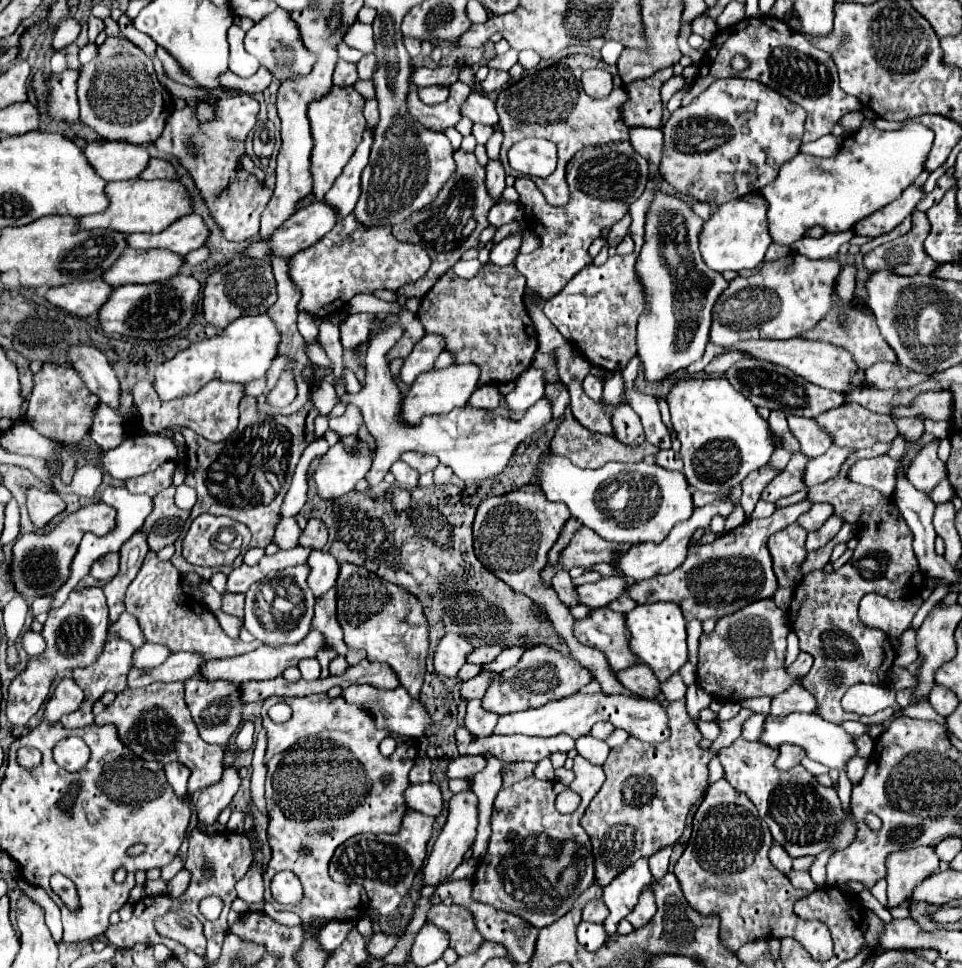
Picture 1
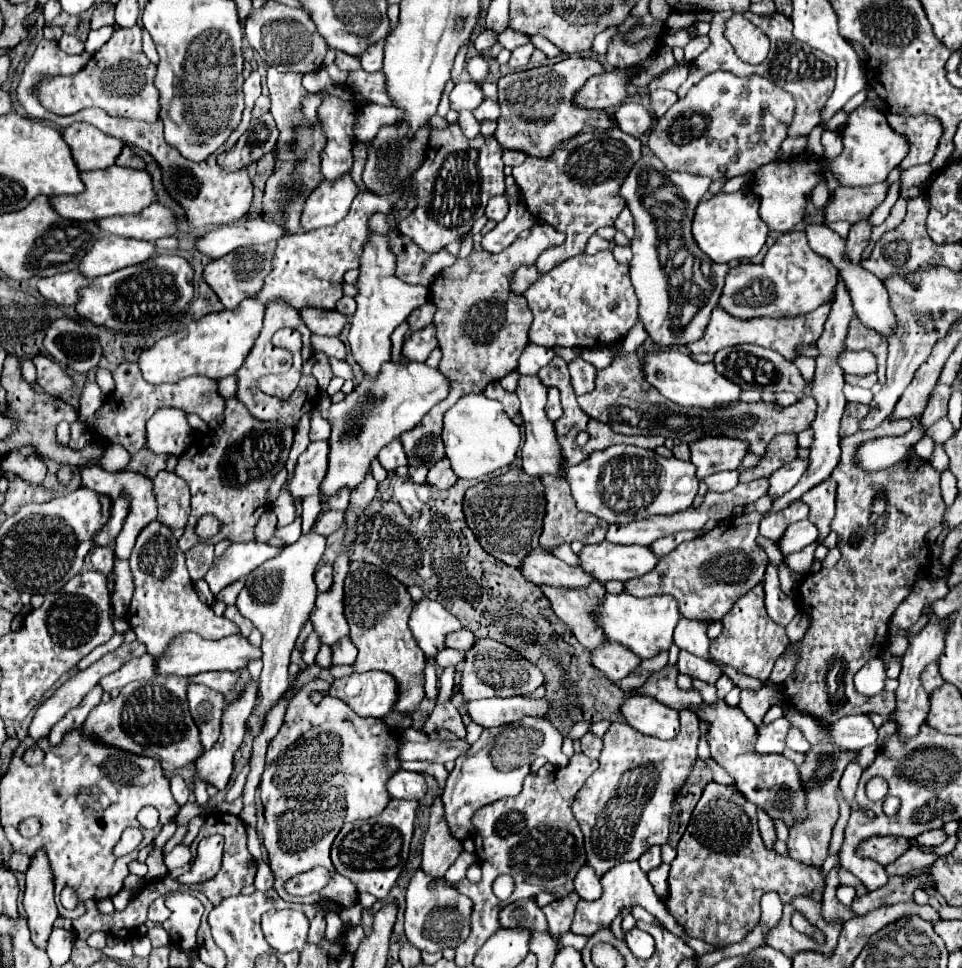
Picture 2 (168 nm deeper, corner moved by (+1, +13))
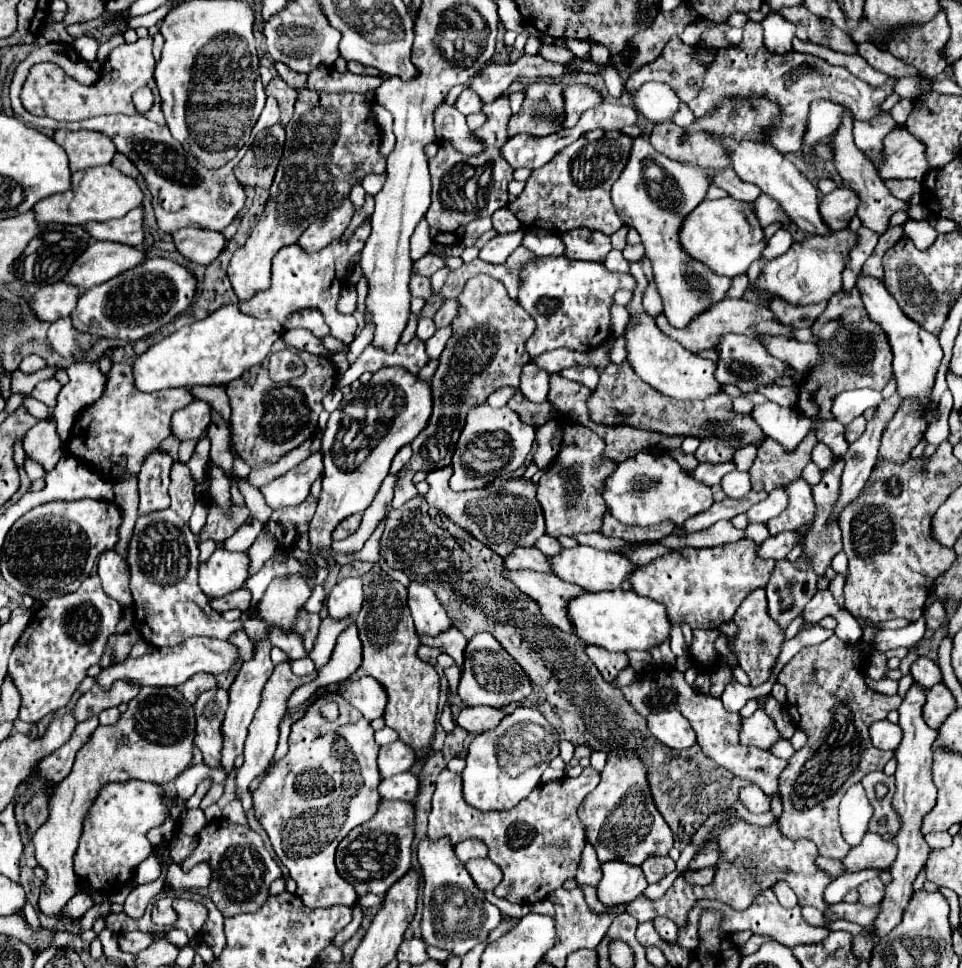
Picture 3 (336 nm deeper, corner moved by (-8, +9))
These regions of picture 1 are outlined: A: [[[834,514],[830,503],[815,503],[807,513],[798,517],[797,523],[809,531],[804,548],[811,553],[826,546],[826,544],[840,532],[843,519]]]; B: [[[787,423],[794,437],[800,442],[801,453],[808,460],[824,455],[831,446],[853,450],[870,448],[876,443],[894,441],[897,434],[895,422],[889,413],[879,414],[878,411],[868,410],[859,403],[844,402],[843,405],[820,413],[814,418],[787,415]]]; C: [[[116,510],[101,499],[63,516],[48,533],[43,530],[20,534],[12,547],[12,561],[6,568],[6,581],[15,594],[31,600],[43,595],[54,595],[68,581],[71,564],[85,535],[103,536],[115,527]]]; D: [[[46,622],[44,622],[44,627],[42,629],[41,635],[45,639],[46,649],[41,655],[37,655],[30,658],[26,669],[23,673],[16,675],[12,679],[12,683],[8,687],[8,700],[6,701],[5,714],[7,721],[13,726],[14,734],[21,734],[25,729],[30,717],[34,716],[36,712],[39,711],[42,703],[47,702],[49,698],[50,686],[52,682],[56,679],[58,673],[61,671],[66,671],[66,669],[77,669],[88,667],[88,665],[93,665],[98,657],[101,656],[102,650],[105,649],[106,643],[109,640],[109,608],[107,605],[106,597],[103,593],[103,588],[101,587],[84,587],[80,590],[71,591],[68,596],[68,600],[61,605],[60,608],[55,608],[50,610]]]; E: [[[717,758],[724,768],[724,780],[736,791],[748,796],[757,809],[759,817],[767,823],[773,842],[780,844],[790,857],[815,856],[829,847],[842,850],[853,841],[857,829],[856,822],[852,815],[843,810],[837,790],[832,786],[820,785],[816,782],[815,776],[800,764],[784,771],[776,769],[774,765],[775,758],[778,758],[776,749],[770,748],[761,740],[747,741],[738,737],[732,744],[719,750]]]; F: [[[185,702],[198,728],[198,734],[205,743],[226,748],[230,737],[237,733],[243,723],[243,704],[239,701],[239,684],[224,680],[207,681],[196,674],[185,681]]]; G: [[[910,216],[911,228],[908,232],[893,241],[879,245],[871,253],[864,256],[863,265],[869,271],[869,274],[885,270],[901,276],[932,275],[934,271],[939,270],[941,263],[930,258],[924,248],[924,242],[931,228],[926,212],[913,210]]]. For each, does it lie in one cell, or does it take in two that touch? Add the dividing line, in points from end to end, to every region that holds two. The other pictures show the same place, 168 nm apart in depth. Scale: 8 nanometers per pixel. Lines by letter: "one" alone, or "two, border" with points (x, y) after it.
A: two, border (833, 515), (820, 528), (809, 532)
B: two, border (813, 418), (814, 423), (821, 430), (829, 434), (832, 445)
C: one
D: one
E: one
F: one
G: one

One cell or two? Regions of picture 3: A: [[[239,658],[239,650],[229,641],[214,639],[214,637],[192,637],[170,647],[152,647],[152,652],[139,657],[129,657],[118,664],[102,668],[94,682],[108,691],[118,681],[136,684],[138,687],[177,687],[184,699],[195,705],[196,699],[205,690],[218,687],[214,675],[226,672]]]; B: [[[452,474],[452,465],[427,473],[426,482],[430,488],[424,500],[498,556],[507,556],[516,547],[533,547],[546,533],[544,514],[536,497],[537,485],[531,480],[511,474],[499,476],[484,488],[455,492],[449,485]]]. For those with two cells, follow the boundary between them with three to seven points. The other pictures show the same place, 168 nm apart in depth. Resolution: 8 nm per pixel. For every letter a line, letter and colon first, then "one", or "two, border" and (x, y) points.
A: two, border (213, 675), (209, 672), (201, 671), (176, 686)
B: one

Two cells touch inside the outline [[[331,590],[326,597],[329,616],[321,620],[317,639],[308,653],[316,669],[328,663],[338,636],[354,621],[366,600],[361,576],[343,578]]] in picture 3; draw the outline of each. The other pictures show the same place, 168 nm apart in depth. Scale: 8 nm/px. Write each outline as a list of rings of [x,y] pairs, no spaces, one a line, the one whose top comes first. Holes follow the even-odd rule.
[[[343,578],[331,590],[326,597],[330,618],[345,620],[348,617],[357,617],[366,600],[363,578]]]
[[[330,615],[321,620],[317,639],[312,650],[308,653],[308,657],[314,661],[316,669],[320,669],[328,663],[338,636],[353,621],[353,617],[348,617],[345,620],[333,620]]]

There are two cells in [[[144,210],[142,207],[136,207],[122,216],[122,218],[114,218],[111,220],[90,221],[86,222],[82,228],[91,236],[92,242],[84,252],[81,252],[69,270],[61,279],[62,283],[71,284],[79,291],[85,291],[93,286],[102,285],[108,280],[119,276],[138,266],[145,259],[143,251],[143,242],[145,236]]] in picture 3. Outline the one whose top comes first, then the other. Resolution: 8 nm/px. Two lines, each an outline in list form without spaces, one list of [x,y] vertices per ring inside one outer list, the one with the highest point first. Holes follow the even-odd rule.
[[[136,207],[122,216],[111,220],[86,222],[82,228],[92,241],[110,241],[143,249],[145,236],[144,210]]]
[[[92,241],[73,260],[61,281],[85,291],[135,268],[144,259],[143,249],[118,242]]]

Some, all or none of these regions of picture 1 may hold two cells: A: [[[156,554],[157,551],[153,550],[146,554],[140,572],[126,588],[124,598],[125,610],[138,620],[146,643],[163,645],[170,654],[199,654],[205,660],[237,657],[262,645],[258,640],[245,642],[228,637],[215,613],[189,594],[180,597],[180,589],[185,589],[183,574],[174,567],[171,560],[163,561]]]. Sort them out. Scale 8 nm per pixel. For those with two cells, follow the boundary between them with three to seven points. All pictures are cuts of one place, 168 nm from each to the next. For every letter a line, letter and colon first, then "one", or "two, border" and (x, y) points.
A: one

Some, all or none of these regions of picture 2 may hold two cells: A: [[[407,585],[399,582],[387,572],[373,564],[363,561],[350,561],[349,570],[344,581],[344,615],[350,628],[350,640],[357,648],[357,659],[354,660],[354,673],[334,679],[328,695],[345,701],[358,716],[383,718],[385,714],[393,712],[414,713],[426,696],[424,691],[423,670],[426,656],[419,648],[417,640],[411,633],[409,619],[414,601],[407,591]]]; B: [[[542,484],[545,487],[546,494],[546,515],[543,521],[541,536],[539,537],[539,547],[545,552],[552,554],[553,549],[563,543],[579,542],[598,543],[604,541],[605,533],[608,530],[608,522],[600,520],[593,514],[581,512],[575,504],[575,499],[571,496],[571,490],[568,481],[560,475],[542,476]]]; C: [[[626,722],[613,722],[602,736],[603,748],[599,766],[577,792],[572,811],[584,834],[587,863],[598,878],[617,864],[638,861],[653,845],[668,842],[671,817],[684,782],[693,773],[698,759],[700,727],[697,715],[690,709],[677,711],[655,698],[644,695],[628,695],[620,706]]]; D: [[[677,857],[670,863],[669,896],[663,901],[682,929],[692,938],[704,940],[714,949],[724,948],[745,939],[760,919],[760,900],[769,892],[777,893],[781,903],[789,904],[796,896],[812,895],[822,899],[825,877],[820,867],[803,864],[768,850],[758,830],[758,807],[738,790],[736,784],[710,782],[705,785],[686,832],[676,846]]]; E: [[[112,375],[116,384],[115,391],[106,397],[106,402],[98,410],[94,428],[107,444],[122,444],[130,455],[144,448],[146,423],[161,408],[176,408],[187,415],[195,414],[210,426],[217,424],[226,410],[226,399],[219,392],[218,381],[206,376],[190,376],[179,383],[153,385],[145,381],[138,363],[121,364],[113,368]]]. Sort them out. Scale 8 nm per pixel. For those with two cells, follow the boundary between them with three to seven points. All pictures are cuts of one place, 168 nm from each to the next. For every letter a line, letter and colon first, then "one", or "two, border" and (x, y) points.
A: two, border (355, 672), (374, 669), (387, 671), (397, 685), (394, 709)
B: one
C: two, border (678, 711), (678, 732), (668, 739), (661, 739), (641, 733), (628, 722), (625, 722)
D: one
E: one

